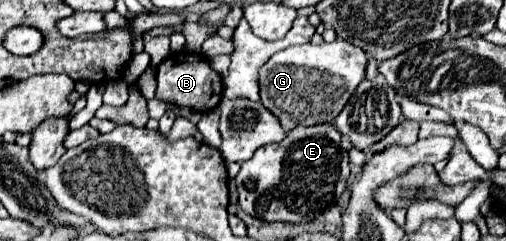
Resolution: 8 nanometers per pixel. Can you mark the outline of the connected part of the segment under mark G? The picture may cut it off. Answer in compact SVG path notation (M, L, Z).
M336 38L332 44L300 44L276 52L258 72L260 102L282 124L286 132L294 126L314 126L322 122L334 122L356 86L364 80L366 52Z

